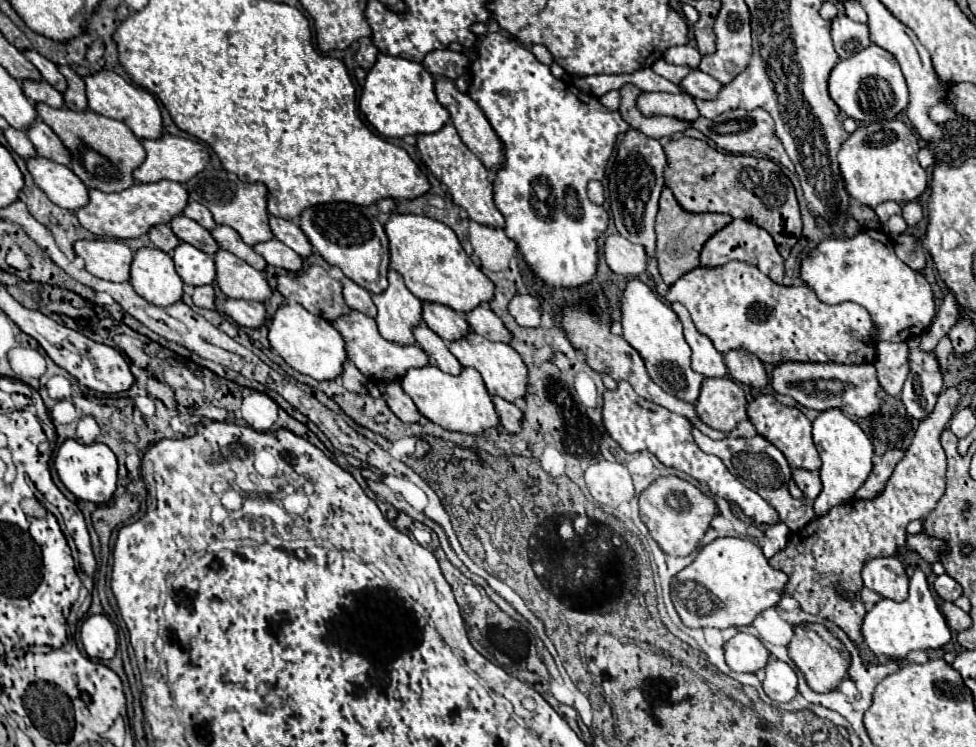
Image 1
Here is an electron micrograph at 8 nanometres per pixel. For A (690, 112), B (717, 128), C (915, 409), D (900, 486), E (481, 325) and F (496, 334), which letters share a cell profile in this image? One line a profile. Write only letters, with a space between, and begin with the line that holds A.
A
B
C
D
E F

